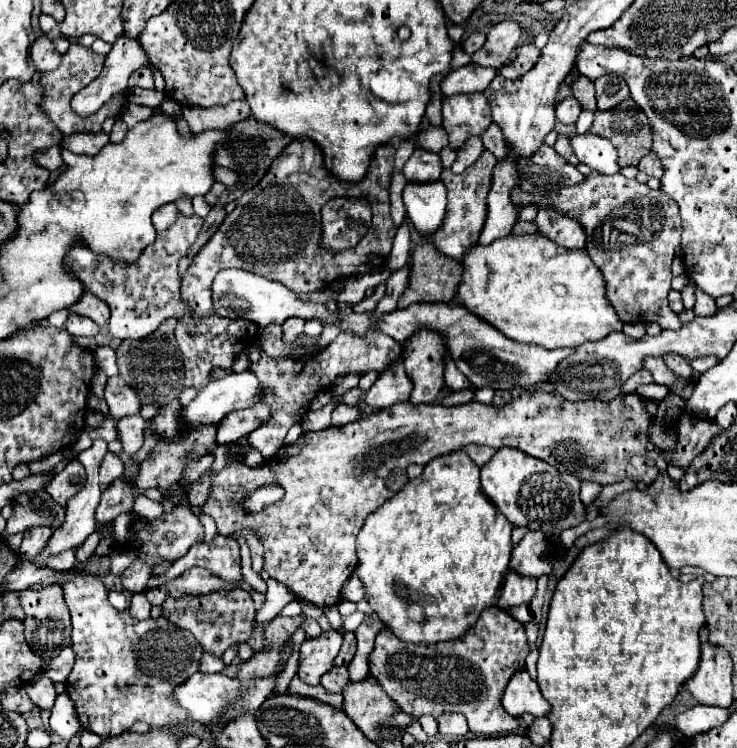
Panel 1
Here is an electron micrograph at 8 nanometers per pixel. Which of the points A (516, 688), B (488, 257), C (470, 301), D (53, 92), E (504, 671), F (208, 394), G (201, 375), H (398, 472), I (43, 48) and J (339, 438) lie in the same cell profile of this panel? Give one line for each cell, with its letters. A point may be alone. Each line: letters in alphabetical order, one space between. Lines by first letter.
A
B C
D
E
F
G
H J
I

